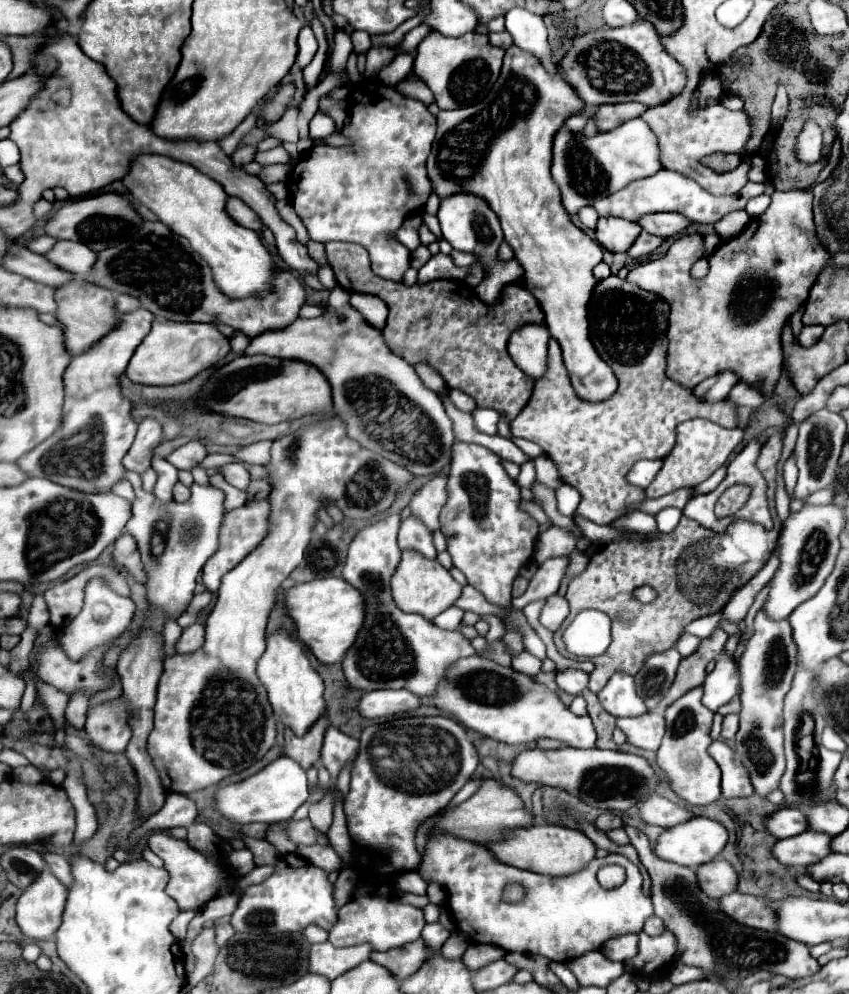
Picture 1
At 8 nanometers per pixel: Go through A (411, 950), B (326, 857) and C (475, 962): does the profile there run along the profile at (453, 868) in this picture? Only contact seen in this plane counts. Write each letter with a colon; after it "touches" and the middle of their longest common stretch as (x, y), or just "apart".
A: apart
B: apart
C: touches (489, 944)

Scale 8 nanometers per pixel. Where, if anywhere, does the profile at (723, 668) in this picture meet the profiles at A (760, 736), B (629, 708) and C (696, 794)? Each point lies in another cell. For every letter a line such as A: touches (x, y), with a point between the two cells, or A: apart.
A: touches (740, 677)
B: apart
C: touches (703, 703)

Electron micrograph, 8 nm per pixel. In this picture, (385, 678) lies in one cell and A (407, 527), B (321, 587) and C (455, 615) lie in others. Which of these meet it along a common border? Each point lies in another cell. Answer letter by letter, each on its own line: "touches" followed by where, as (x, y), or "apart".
A: touches (396, 538)
B: touches (363, 610)
C: touches (443, 628)

